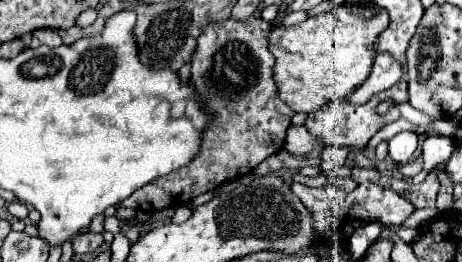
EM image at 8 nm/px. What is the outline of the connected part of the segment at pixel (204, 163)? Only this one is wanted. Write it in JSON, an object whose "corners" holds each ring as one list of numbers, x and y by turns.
{"corners":[[229,17,225,21,205,25,193,53,191,79,197,85,197,93,205,101,207,109,217,117,203,135,201,153,189,165,151,181,145,189,137,189,133,197,121,203,123,207,153,213,177,207,177,203,187,205,197,195,251,173,263,159,283,149,285,133,295,113,289,105,285,105,285,101,279,99,273,75,275,57,267,49,269,33,271,23,261,17,249,17,245,21]]}

